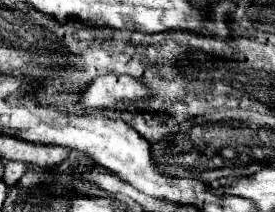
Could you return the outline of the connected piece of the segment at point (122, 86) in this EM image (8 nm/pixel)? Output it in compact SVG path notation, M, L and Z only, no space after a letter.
M106 75L98 77L88 91L82 95L82 105L86 109L106 109L106 107L116 107L118 103L130 101L138 103L146 99L150 91L144 87L140 79L134 79L130 75Z

